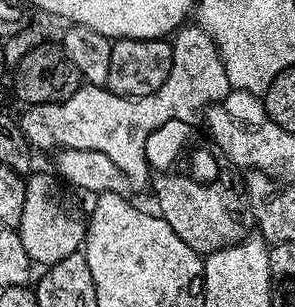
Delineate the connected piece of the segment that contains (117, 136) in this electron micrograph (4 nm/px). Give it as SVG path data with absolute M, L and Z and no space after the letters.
M183 26L173 33L172 66L169 68L168 78L161 84L160 88L152 95L138 97L128 97L116 95L105 86L96 84L86 84L79 86L71 96L63 100L57 100L51 104L36 104L25 109L22 120L20 116L20 127L26 142L31 149L52 148L58 150L71 148L72 150L96 150L108 154L116 166L125 174L126 180L135 189L147 187L151 179L151 161L145 154L145 140L154 129L162 126L165 121L179 119L191 123L196 110L201 111L205 106L209 106L224 99L232 89L228 82L228 74L224 70L224 62L220 58L218 48L214 45L214 37L201 26Z

